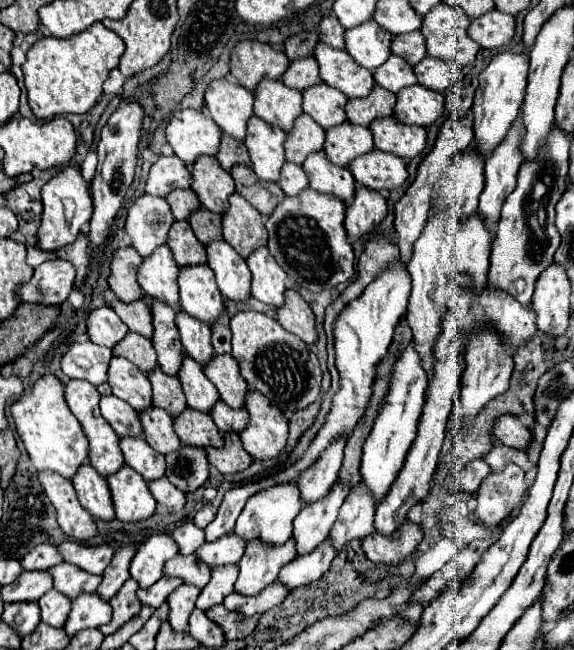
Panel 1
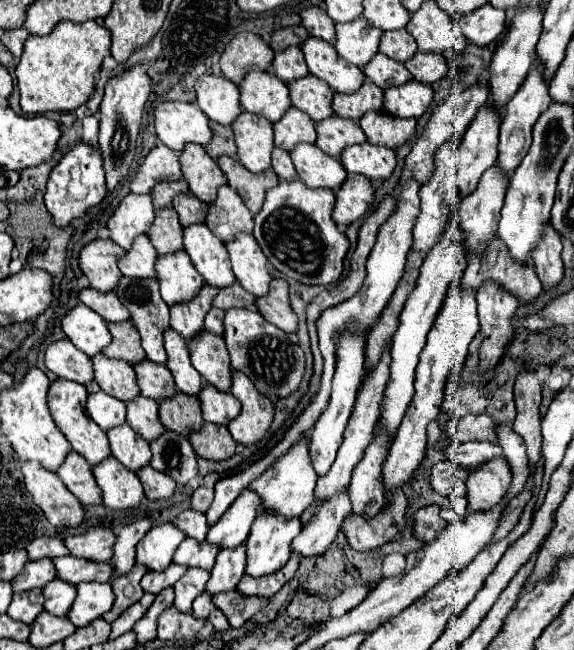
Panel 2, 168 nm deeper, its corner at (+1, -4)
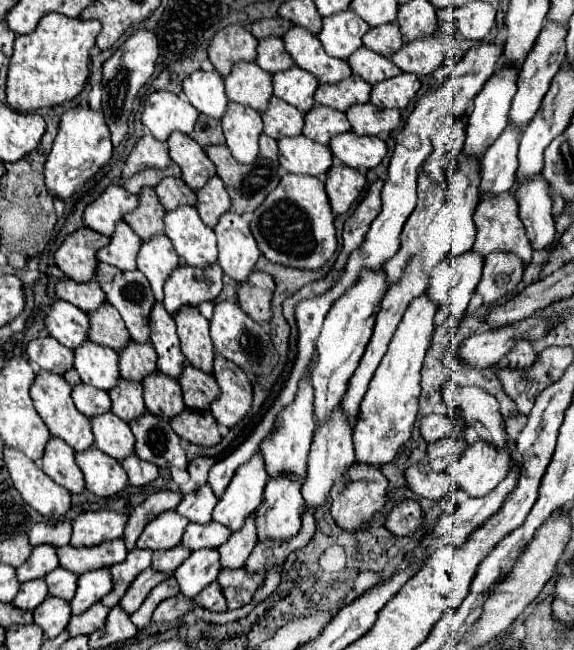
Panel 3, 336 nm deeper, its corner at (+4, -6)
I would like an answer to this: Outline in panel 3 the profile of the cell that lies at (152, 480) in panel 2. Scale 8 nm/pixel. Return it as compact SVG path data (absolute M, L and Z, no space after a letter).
M131 454L131 458L125 458L121 466L133 486L145 486L159 476L159 468L153 462L143 462L141 458L135 458L135 454Z

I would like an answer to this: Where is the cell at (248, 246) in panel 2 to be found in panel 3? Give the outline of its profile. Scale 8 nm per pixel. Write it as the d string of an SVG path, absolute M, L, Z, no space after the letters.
M229 210L227 214L219 216L219 222L213 232L217 236L219 266L237 282L245 282L249 272L255 268L257 258L261 256L257 242L251 236L249 222Z

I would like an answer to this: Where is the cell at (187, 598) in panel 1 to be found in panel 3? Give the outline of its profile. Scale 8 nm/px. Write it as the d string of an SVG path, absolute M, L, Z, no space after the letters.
M193 550L191 556L175 570L175 578L181 592L189 598L197 596L207 584L217 580L219 574L219 552L217 550Z

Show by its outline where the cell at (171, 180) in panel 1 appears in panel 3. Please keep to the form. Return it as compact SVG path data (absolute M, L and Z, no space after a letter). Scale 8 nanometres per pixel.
M145 134L129 152L123 164L123 178L131 178L135 172L141 172L145 168L167 168L169 164L171 158L167 154L165 142L159 142L151 134Z

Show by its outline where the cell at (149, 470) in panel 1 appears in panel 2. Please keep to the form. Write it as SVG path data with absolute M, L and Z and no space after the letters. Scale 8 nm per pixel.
M128 424L108 430L110 450L112 456L118 458L128 470L138 472L140 468L150 464L150 446L146 440L142 440Z

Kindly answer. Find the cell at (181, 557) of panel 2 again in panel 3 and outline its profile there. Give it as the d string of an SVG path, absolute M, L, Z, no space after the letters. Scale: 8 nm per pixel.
M211 520L203 526L199 526L197 522L189 522L183 534L183 546L187 546L189 550L199 550L199 548L217 548L223 542L227 542L227 538L233 532L227 530L227 526Z

